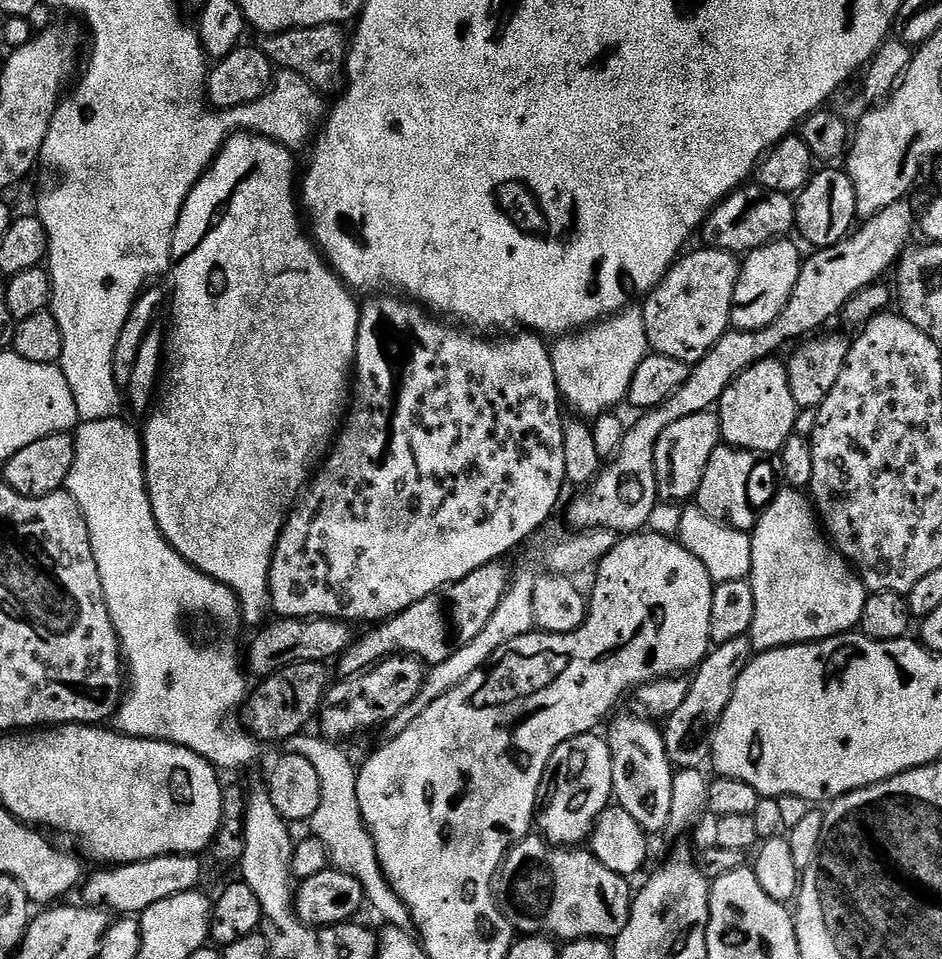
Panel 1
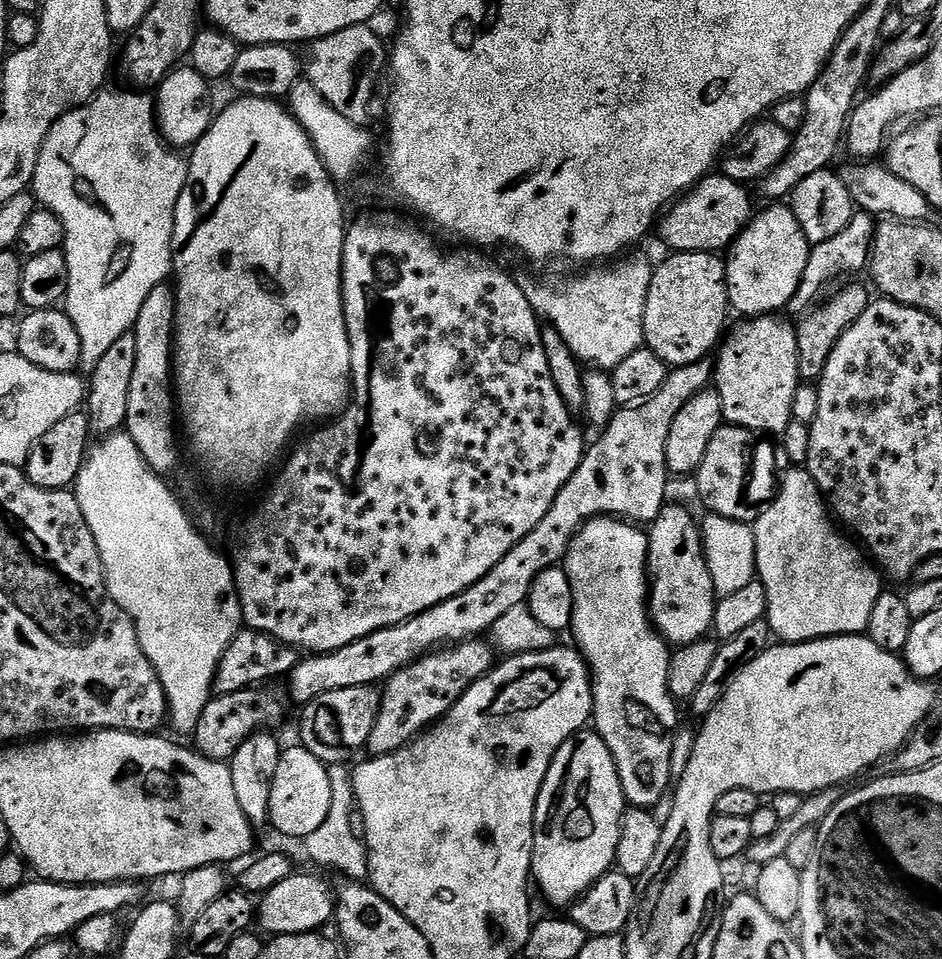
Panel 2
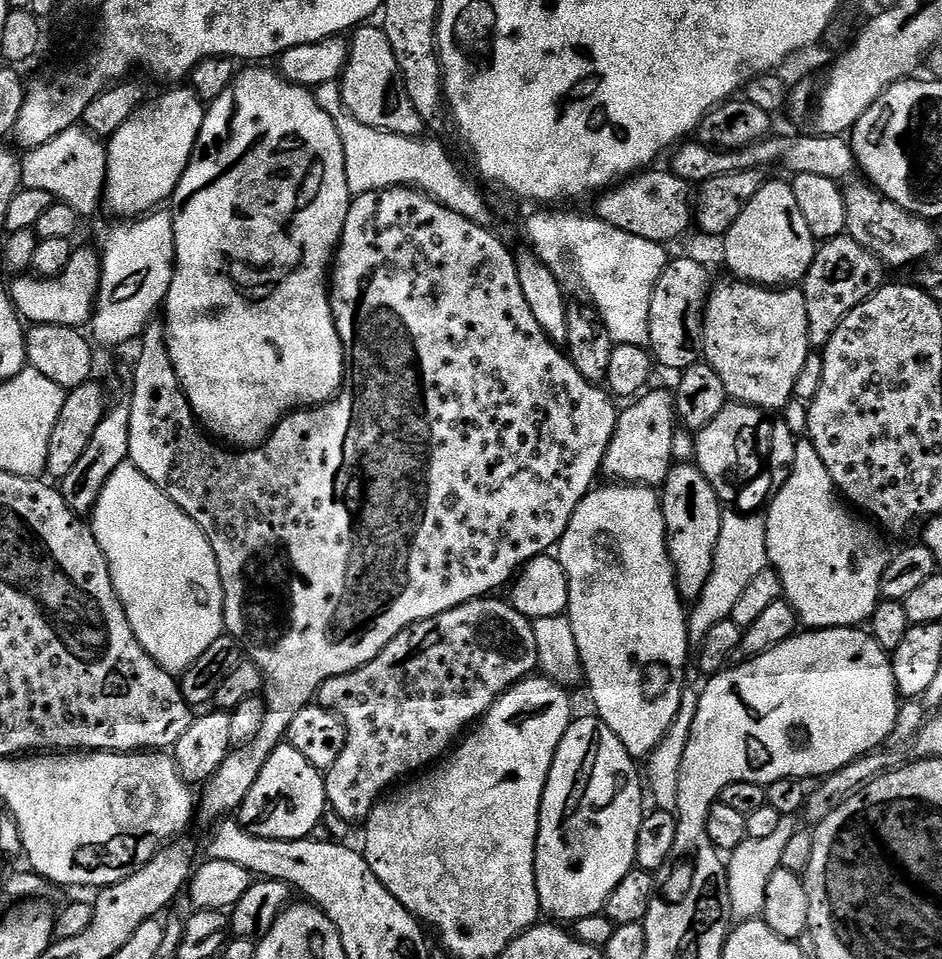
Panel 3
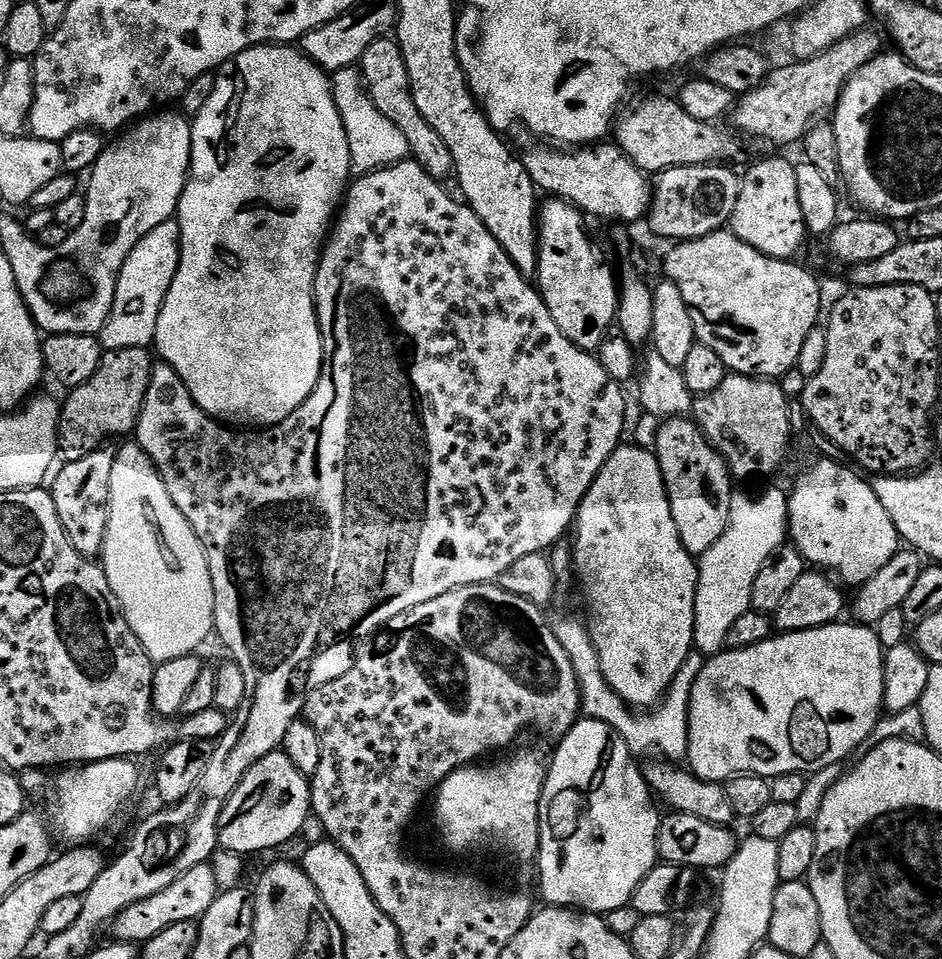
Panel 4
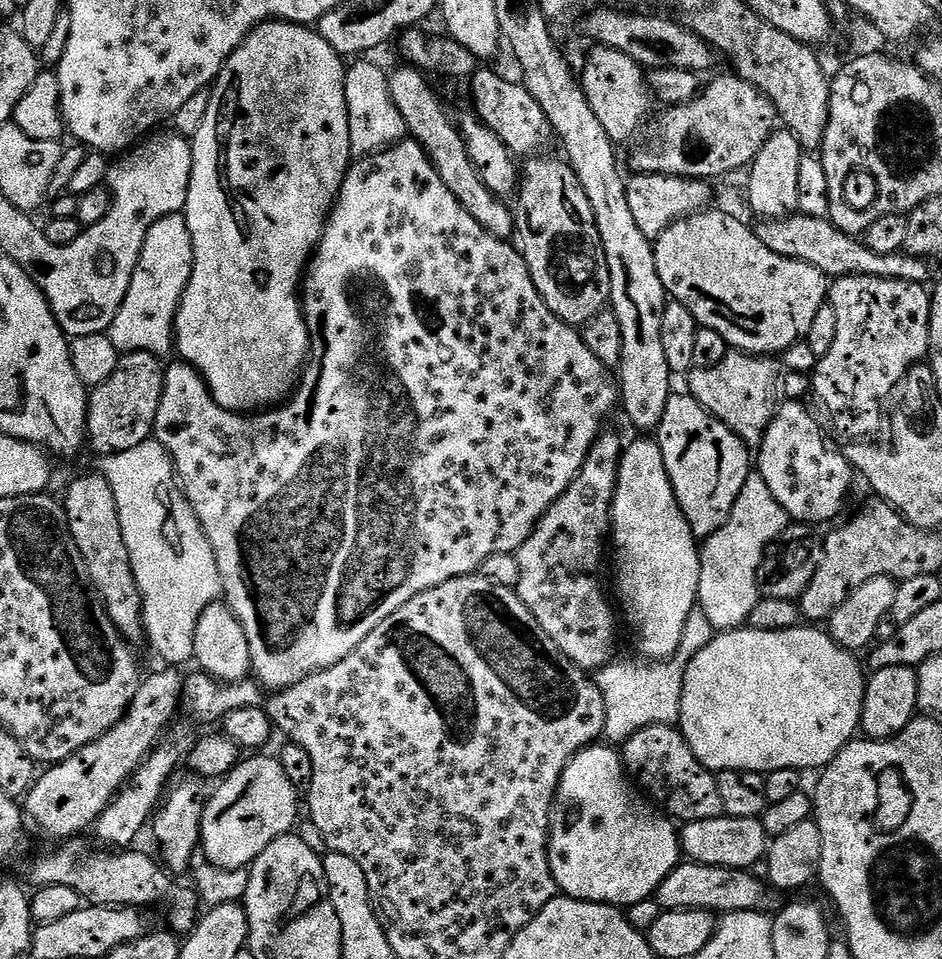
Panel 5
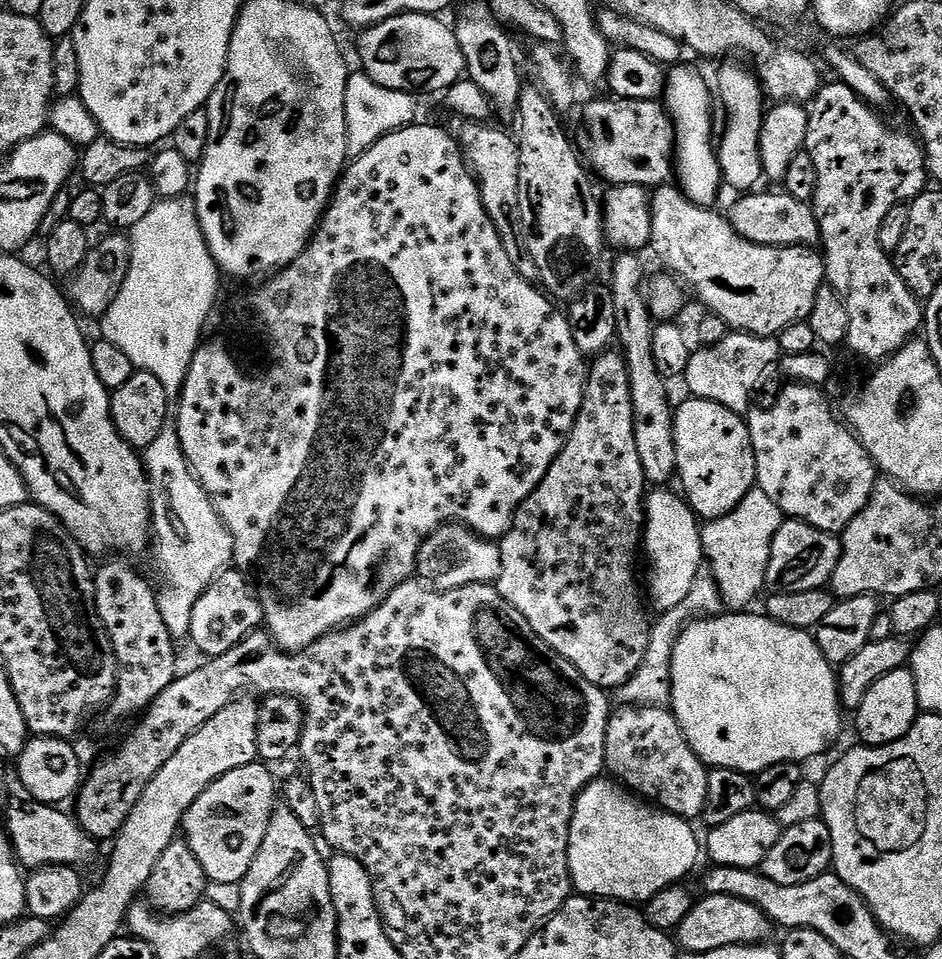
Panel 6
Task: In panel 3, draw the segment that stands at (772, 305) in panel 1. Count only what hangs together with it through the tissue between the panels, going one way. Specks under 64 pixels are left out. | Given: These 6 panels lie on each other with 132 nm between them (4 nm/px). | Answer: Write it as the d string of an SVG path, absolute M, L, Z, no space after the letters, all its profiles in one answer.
M769 179L746 202L746 210L738 214L722 237L724 260L733 277L766 288L796 286L810 270L818 242L806 226L806 218L794 198L791 183Z

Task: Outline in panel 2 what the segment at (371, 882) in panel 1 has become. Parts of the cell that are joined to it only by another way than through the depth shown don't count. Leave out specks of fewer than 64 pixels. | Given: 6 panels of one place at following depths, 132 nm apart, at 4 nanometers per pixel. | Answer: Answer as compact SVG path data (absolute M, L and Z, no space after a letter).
M334 764L328 769L328 776L332 779L332 801L330 814L326 814L326 822L314 830L314 834L303 837L304 852L320 868L332 868L354 882L365 881L369 877L368 849L364 841L352 829L354 820L354 793L352 790L352 772L345 765Z

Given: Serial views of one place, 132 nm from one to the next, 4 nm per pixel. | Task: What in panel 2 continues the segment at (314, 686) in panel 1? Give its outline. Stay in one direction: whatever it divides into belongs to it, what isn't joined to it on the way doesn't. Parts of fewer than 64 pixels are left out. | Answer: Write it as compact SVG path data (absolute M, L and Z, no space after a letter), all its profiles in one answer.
M257 686L243 688L234 694L213 695L206 710L202 710L202 718L198 718L198 726L194 733L195 751L211 760L228 762L238 750L238 746L242 746L242 742L246 742L246 738L250 738L255 732L276 730L284 720L285 697L280 697L268 688L271 687Z

